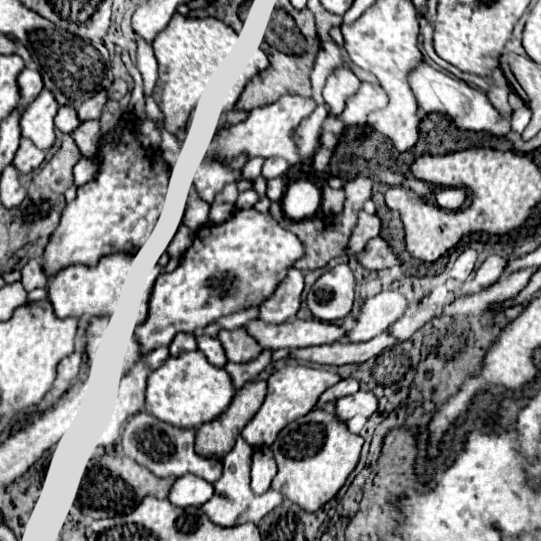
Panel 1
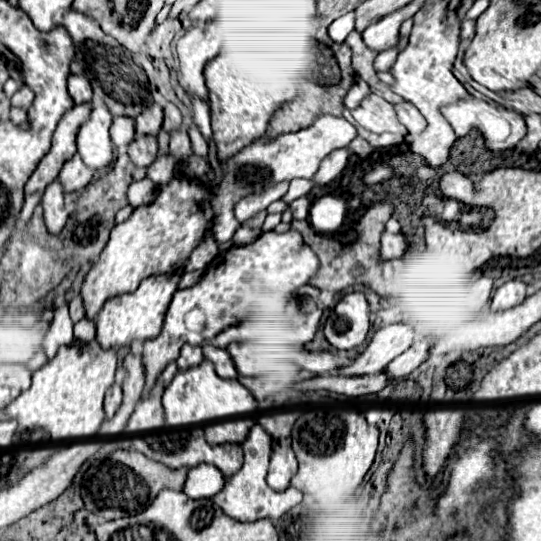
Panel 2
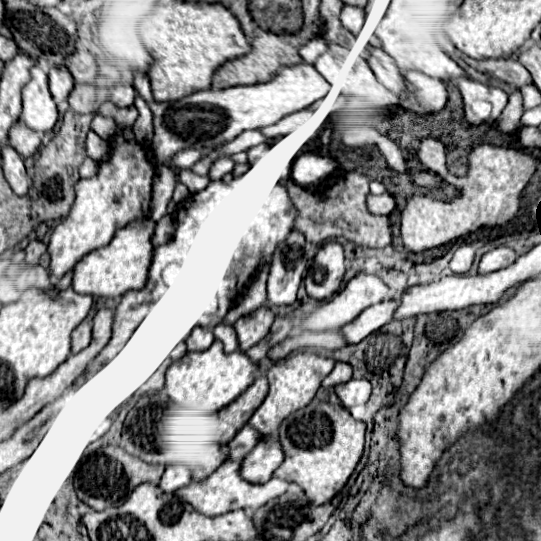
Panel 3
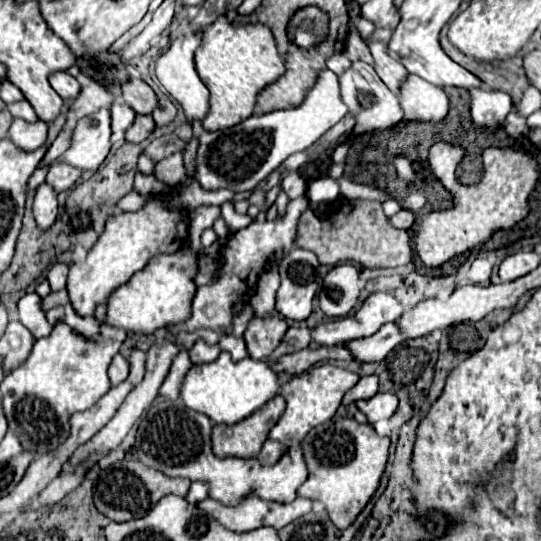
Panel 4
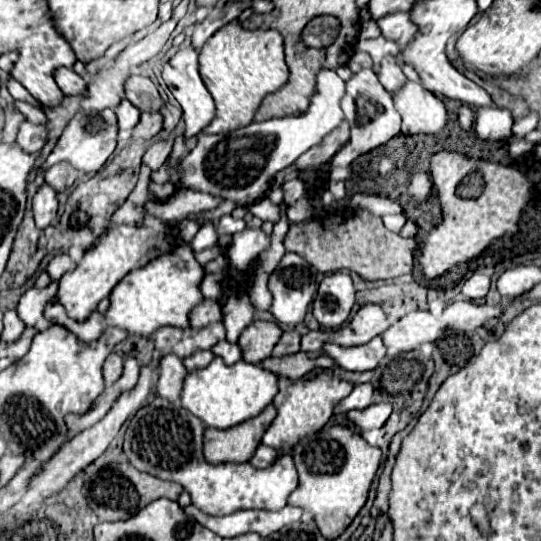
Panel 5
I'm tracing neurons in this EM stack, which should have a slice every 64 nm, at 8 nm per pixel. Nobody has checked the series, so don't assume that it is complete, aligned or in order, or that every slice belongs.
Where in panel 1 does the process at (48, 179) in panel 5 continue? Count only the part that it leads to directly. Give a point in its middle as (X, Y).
(29, 158)

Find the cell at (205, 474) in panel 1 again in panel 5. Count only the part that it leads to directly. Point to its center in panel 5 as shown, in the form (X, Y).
(163, 440)

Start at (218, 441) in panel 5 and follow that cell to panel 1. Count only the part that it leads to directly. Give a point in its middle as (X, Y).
(216, 439)

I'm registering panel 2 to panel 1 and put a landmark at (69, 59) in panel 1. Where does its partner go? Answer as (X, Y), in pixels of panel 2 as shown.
(119, 73)

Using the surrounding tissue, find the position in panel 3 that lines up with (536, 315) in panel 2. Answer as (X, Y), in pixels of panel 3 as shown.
(523, 277)

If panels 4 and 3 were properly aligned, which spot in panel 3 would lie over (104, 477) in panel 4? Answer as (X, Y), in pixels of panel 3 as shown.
(87, 464)

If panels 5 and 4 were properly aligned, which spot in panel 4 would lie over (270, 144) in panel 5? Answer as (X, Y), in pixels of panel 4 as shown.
(267, 137)

